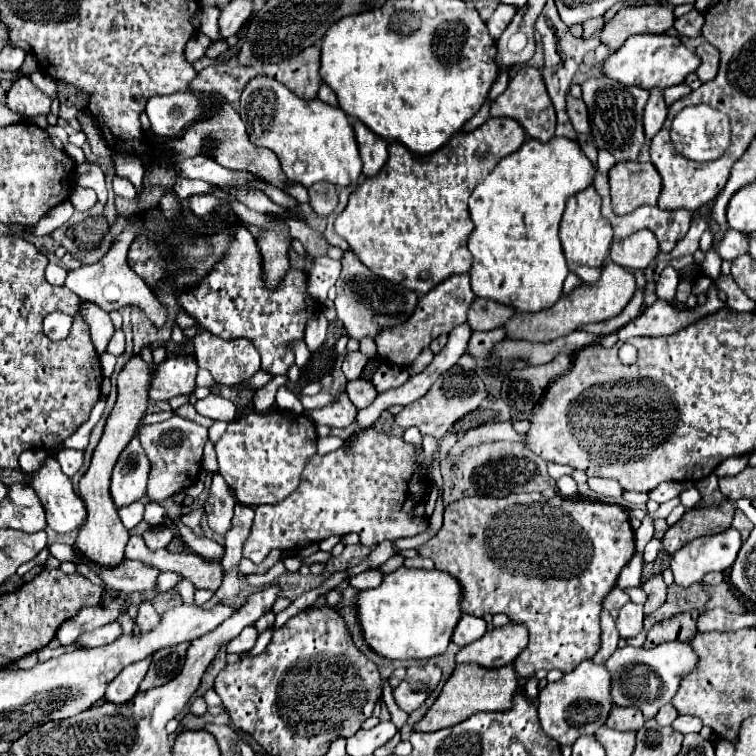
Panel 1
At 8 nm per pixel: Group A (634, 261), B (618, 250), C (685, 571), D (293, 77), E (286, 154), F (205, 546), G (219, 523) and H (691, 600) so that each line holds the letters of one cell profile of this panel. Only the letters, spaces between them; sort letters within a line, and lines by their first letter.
A B
C
D
E
F
G
H

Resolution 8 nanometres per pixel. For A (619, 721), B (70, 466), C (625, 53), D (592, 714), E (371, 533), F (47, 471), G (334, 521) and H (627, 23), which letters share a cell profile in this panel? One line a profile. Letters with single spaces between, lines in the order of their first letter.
A
B
C
D
E G
F
H

